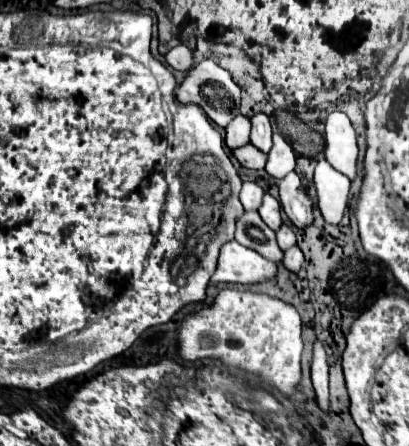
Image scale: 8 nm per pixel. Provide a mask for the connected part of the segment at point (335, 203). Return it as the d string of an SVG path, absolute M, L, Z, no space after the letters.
M318 155L316 161L318 165L314 171L314 187L318 193L318 207L326 223L340 225L348 209L350 179L338 173L334 167L330 167L324 155Z

